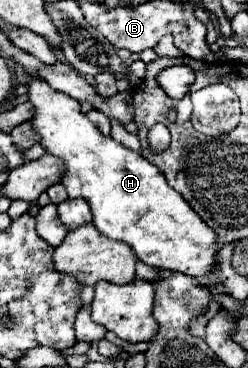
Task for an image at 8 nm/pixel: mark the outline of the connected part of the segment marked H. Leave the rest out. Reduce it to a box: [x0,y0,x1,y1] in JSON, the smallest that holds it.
[28,77,220,277]

